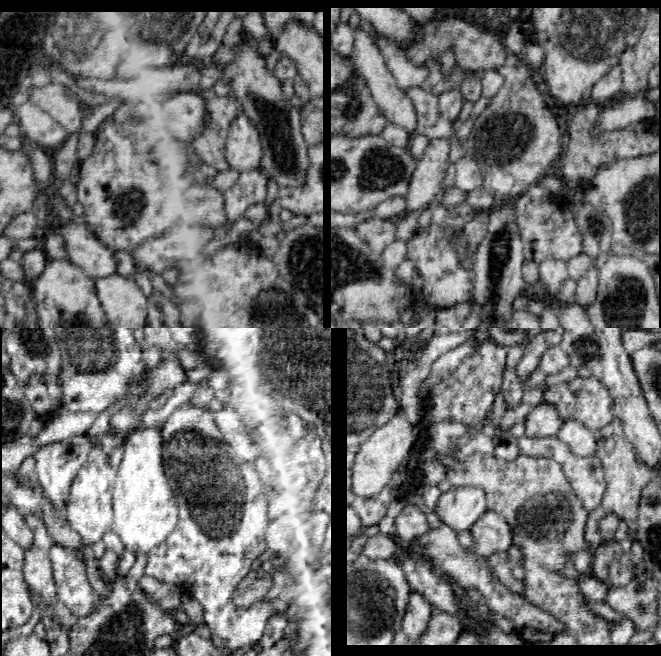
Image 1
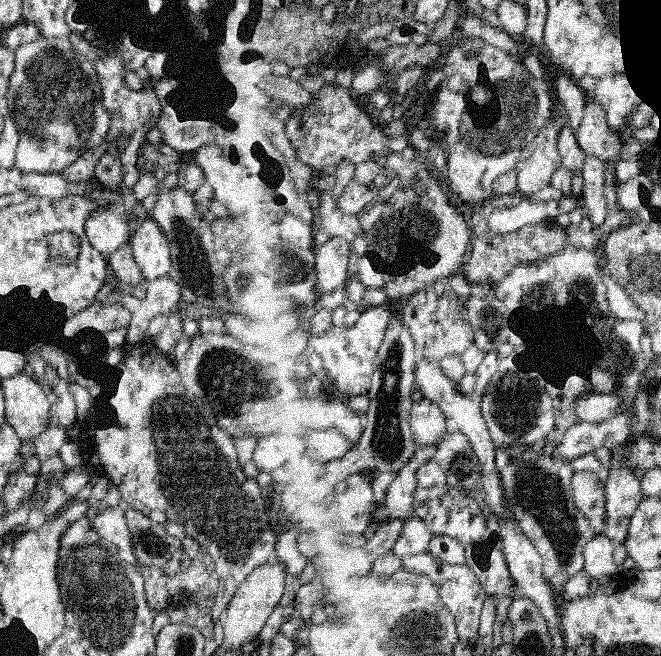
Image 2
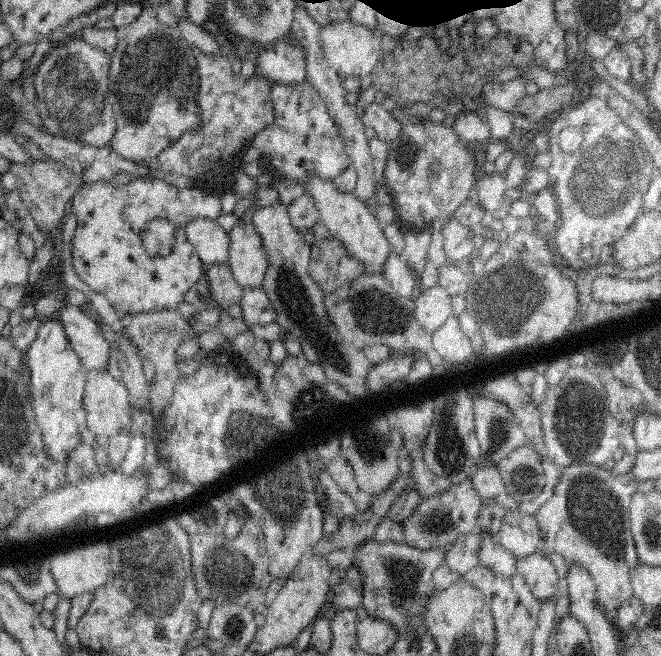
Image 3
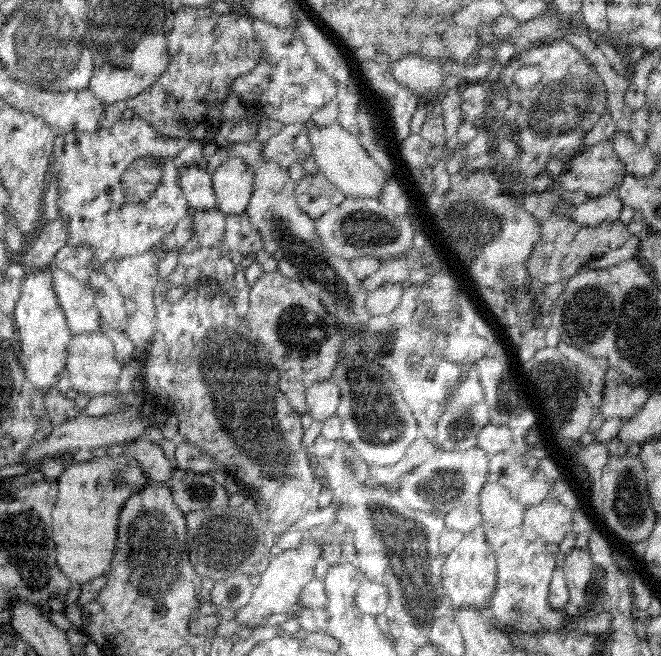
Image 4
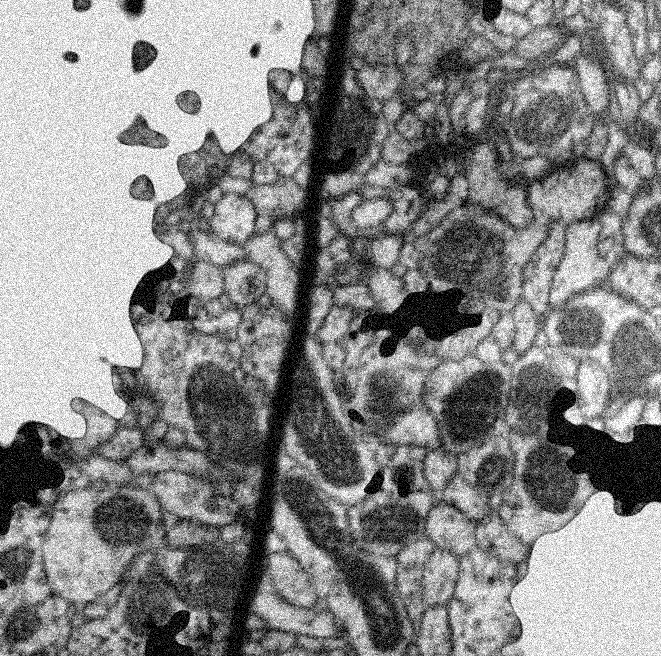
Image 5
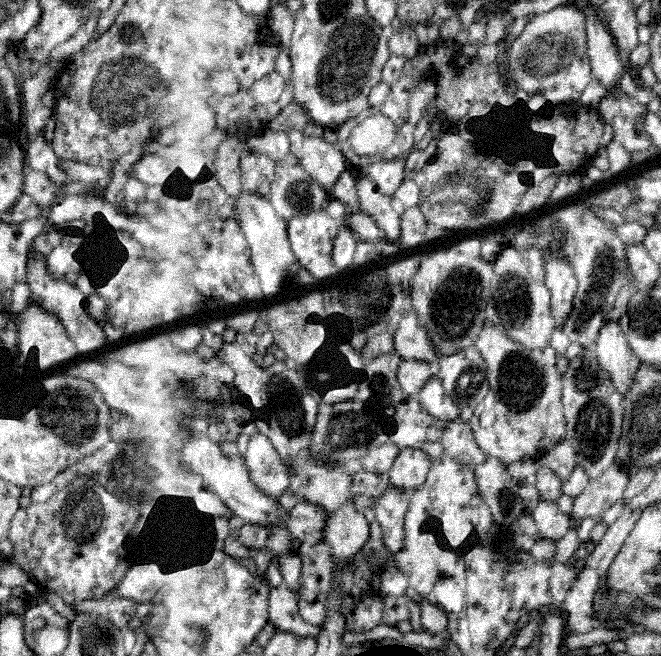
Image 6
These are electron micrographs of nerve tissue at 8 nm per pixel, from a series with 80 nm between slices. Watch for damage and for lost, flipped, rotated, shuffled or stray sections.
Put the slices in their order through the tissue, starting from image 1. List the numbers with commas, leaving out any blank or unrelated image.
1, 2, 3, 4, 5, 6

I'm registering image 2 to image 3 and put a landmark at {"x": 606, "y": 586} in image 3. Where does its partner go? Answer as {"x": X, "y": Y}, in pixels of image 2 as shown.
{"x": 551, "y": 562}

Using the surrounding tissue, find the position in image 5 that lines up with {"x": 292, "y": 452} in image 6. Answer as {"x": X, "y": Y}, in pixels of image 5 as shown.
{"x": 318, "y": 558}

